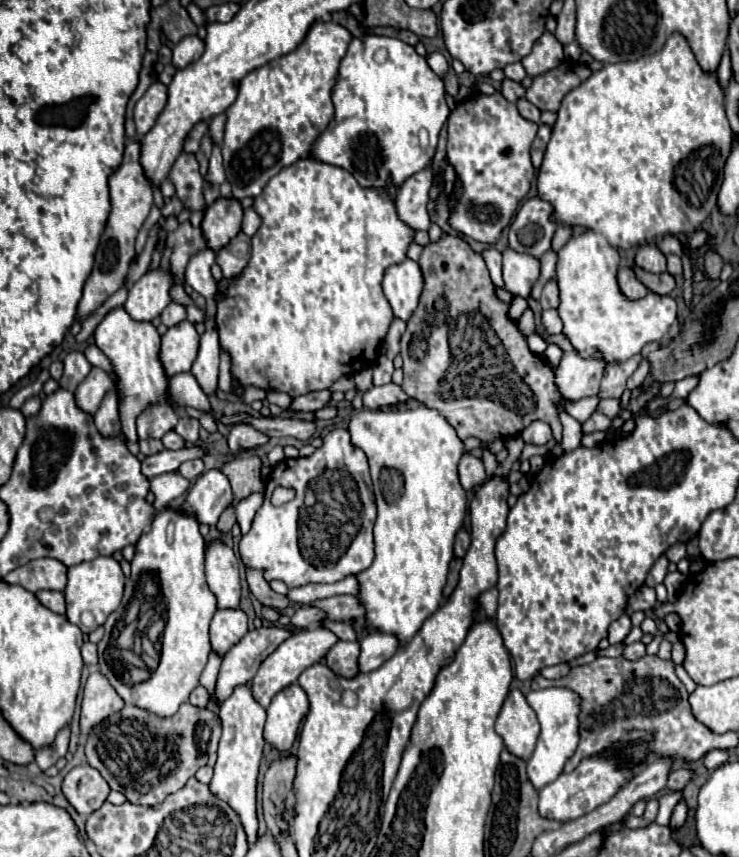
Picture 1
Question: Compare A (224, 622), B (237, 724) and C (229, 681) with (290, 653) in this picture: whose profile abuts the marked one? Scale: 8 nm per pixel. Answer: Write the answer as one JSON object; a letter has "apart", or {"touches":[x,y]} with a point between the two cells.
{"A":"apart","B":{"touches":[254,697]},"C":{"touches":[270,654]}}

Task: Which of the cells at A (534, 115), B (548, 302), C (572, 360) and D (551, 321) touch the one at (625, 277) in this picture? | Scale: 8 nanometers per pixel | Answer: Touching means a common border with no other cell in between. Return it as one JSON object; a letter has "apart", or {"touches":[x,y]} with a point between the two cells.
{"A":"apart","B":"apart","C":"apart","D":"apart"}

